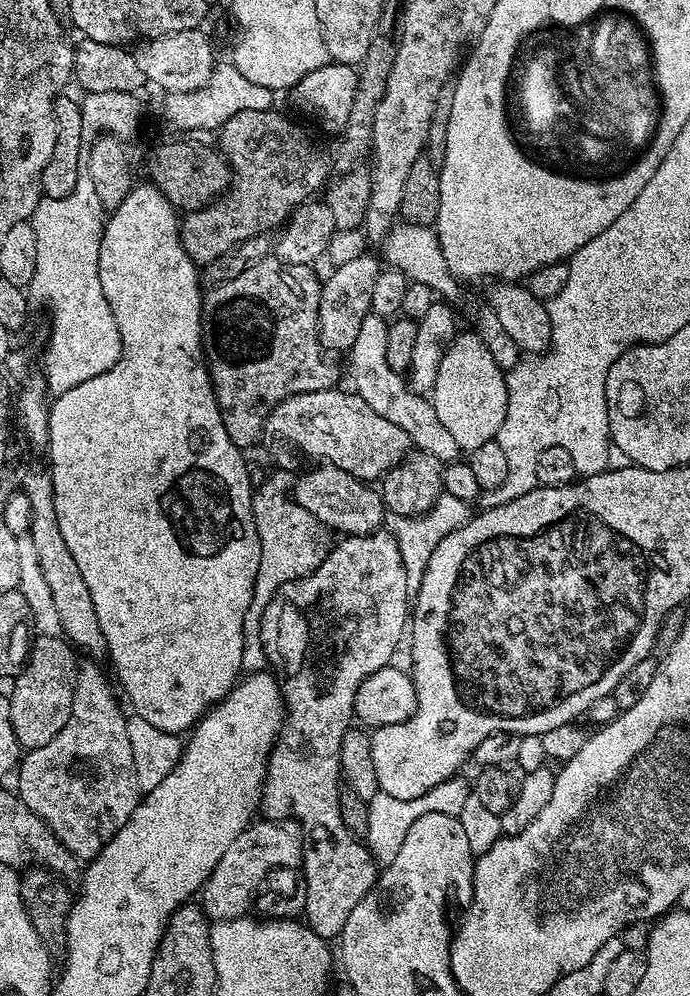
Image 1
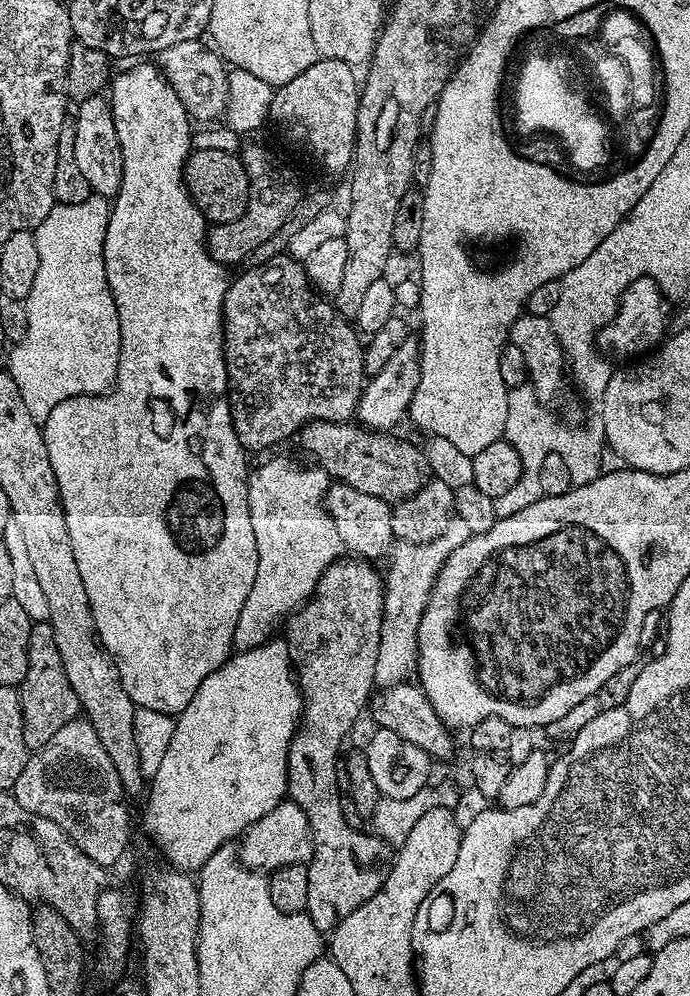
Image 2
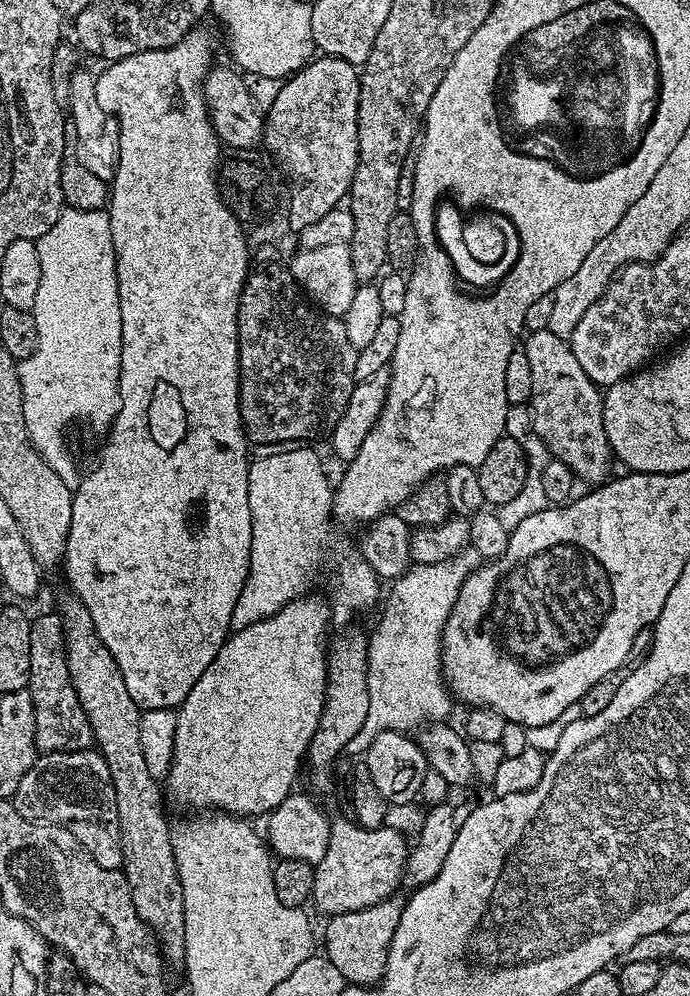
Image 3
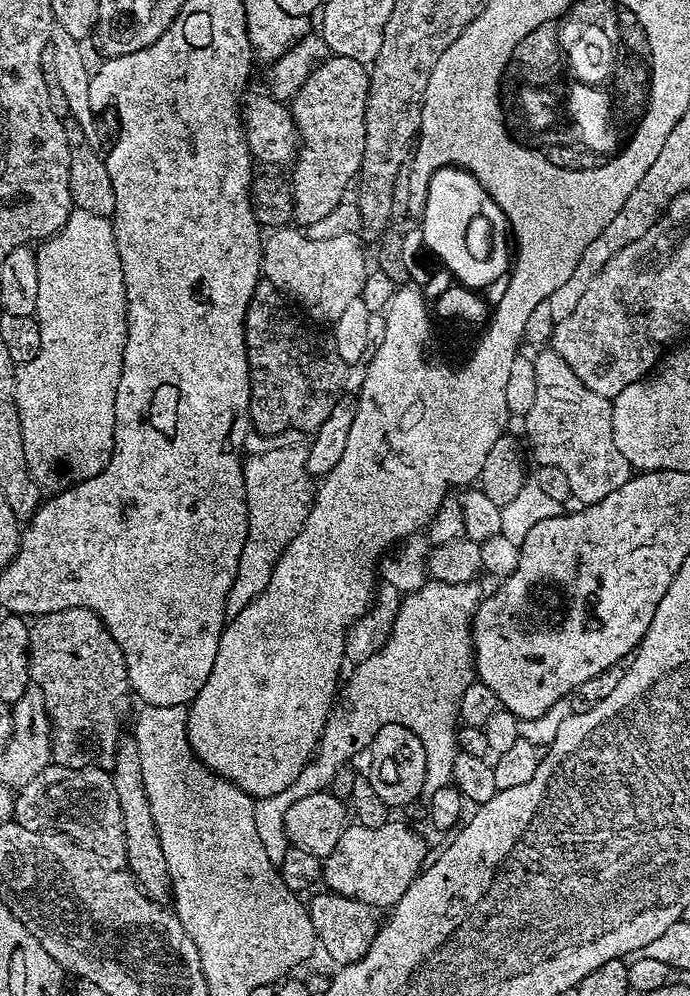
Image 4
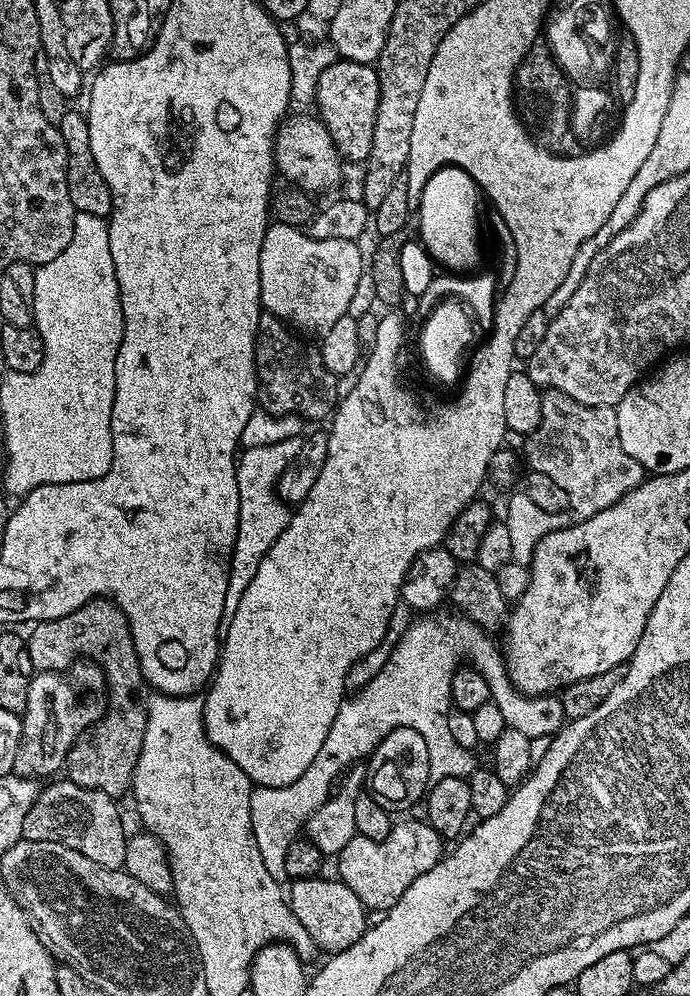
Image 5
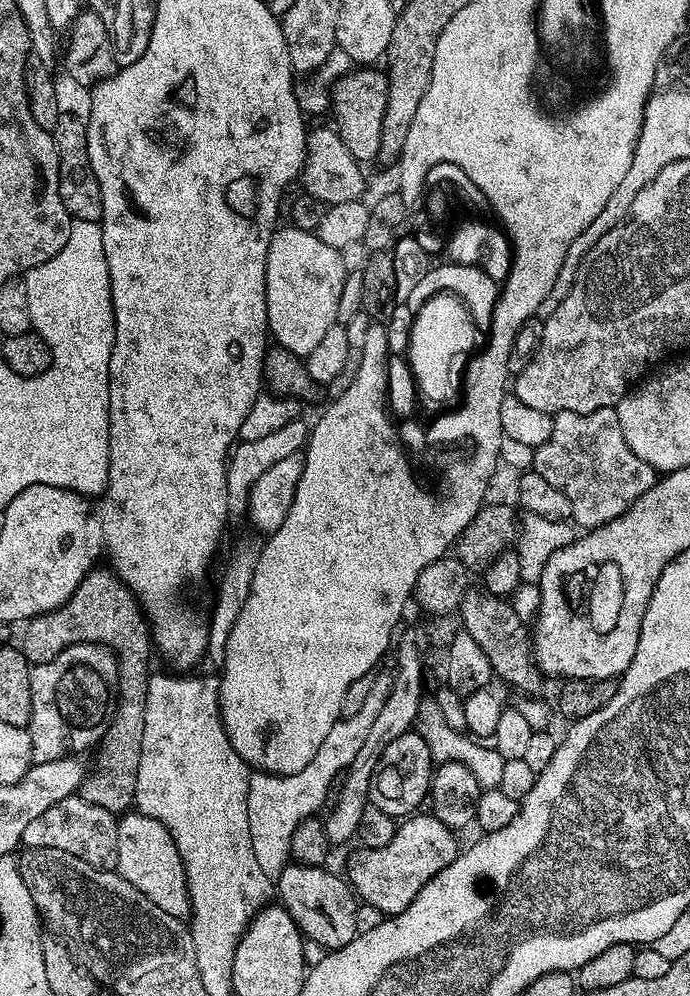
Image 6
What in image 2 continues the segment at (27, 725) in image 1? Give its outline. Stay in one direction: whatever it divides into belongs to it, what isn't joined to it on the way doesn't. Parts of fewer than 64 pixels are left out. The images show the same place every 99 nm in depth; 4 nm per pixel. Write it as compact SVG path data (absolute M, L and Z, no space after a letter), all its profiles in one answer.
M47 622L32 625L28 665L18 691L22 702L22 738L26 738L26 746L30 750L46 746L46 742L50 742L50 738L54 738L54 734L66 726L66 722L81 715L78 694L74 694L70 678L66 678L66 670L62 670L62 657L58 654L58 646L54 646L54 630Z

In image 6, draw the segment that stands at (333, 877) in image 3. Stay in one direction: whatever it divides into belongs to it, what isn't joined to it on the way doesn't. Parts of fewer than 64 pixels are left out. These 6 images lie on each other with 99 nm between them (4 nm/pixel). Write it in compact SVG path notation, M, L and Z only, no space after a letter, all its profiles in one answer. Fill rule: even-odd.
M413 814L399 821L394 838L389 845L381 848L361 847L360 852L356 852L348 860L348 872L346 879L355 895L361 901L364 900L372 908L377 908L384 918L391 918L402 914L410 902L458 854L456 848L457 833L446 827L438 818L431 814ZM364 899L364 900L363 900Z

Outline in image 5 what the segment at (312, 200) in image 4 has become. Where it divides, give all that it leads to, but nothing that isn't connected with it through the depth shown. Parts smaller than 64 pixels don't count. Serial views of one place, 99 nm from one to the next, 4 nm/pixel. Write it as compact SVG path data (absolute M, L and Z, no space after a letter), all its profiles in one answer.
M337 58L327 70L318 78L318 90L314 101L315 111L320 120L326 126L334 146L340 152L345 161L360 160L367 161L370 154L370 146L374 146L374 118L378 118L378 74L375 67L362 62Z

